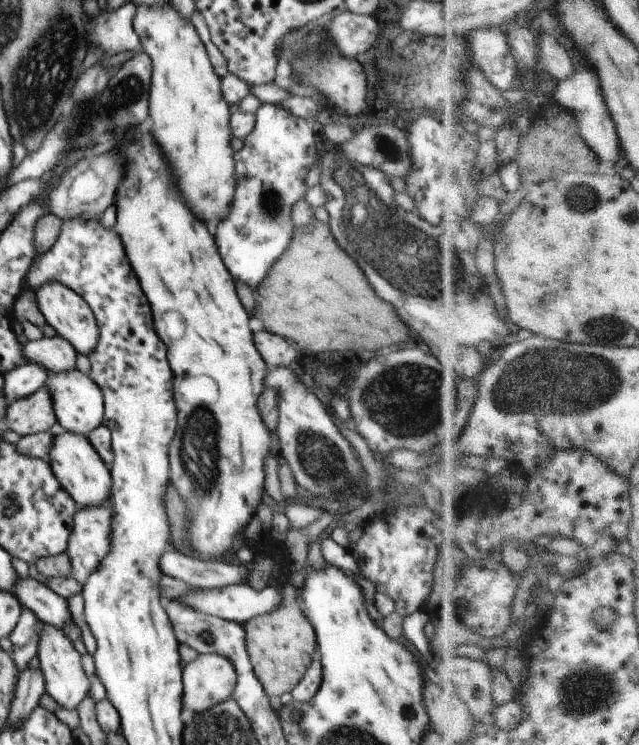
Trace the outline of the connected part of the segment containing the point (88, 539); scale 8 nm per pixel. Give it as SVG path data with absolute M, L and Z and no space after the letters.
M108 506L78 508L65 554L73 569L72 577L82 586L88 576L98 569L108 554L110 534L110 508Z

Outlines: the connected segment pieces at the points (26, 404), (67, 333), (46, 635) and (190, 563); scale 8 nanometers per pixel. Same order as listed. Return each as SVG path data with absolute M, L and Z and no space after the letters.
M42 386L33 394L8 404L5 422L7 429L17 432L21 437L47 432L52 428L57 419L47 386Z
M45 283L34 290L38 309L44 316L45 322L50 325L56 335L63 337L77 354L88 355L98 343L98 326L90 306L69 287L61 283Z
M44 625L38 648L40 670L45 677L46 693L52 697L62 709L74 712L89 694L89 677L84 673L81 655L76 651L73 642L68 640L62 629Z
M176 550L160 558L160 570L168 576L184 581L196 589L220 589L236 584L246 584L249 568L224 561L202 561L186 558Z

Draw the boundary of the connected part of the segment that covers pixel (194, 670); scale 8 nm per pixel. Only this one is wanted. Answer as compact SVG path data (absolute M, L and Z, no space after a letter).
M215 653L198 654L195 660L184 666L182 681L184 682L184 708L190 708L192 712L208 712L220 703L232 698L237 682L237 673L224 656Z

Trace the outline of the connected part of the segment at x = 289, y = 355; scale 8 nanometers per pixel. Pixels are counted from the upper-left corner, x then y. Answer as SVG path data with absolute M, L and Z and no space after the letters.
M269 331L256 332L254 340L256 340L256 348L268 368L289 368L292 362L304 357L301 353L298 354L298 349L286 338L274 335Z

